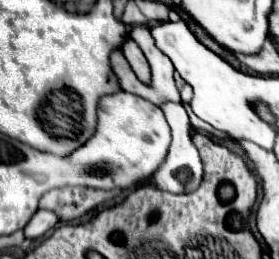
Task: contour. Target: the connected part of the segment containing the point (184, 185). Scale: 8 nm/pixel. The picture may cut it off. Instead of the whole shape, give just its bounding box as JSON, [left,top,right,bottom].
[152,101,202,193]

